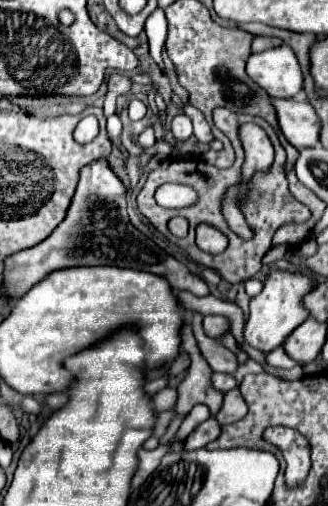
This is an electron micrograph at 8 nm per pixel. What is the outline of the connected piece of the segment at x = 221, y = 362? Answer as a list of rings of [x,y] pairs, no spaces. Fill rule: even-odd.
[[[193,311],[191,315],[191,325],[193,325],[193,335],[199,343],[199,349],[201,349],[201,355],[205,357],[205,361],[209,363],[209,367],[213,371],[219,371],[219,373],[233,373],[237,369],[237,357],[233,351],[229,351],[227,347],[223,347],[217,339],[211,339],[205,335],[203,331],[203,315]]]

